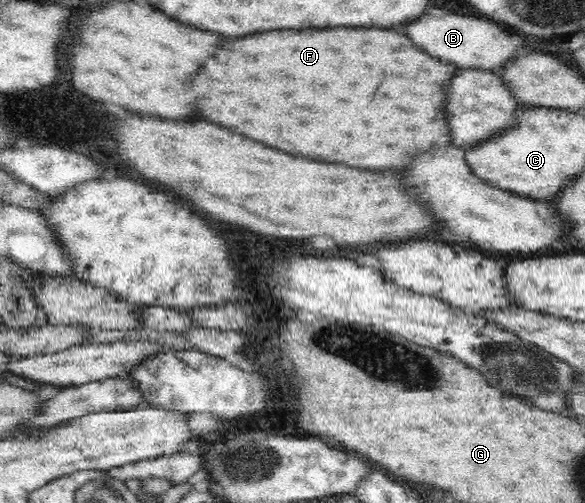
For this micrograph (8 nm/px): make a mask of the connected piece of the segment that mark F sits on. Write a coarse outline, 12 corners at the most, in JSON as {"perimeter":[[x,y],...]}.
{"perimeter":[[379,28],[209,54],[205,120],[391,168],[451,146],[457,66]]}

